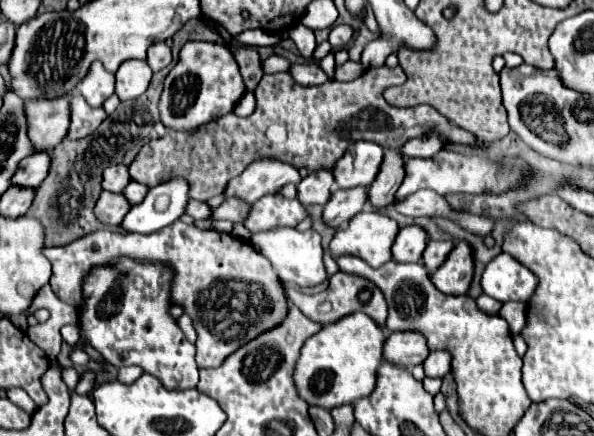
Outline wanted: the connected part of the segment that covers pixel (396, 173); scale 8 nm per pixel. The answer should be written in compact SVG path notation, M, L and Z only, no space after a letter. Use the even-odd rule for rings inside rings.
M386 149L384 161L376 175L376 181L370 185L370 203L374 207L386 207L394 201L394 195L404 179L404 157L396 149Z

